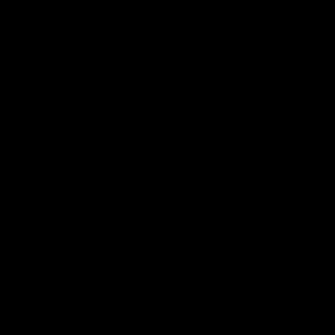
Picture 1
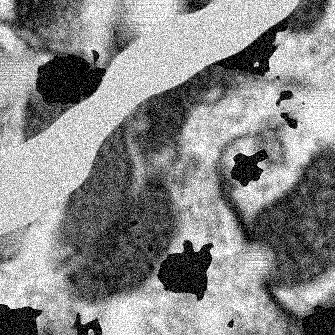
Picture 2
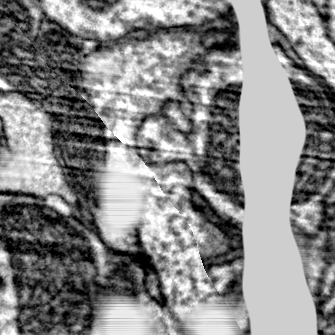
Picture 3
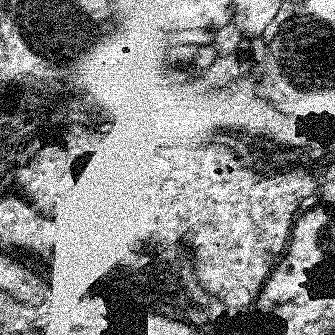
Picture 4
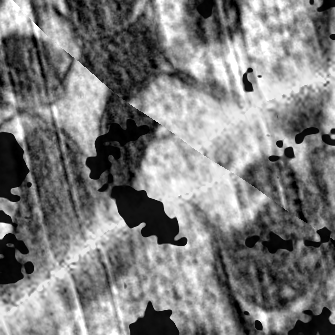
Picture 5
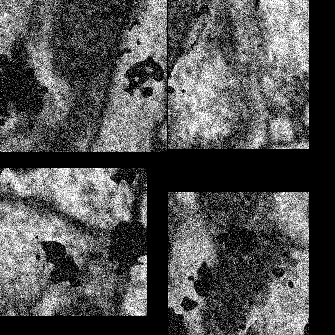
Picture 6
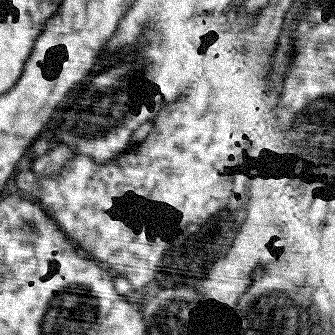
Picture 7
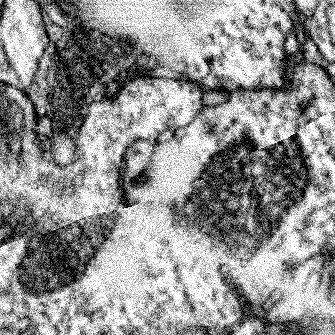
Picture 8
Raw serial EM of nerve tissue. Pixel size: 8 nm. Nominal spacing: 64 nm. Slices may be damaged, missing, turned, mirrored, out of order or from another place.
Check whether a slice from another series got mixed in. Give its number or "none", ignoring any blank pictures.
none

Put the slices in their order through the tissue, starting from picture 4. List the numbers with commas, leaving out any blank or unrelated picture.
4, 7, 6, 3, 5, 2, 8

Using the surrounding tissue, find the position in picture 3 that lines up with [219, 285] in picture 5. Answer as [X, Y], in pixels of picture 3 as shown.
[204, 213]

